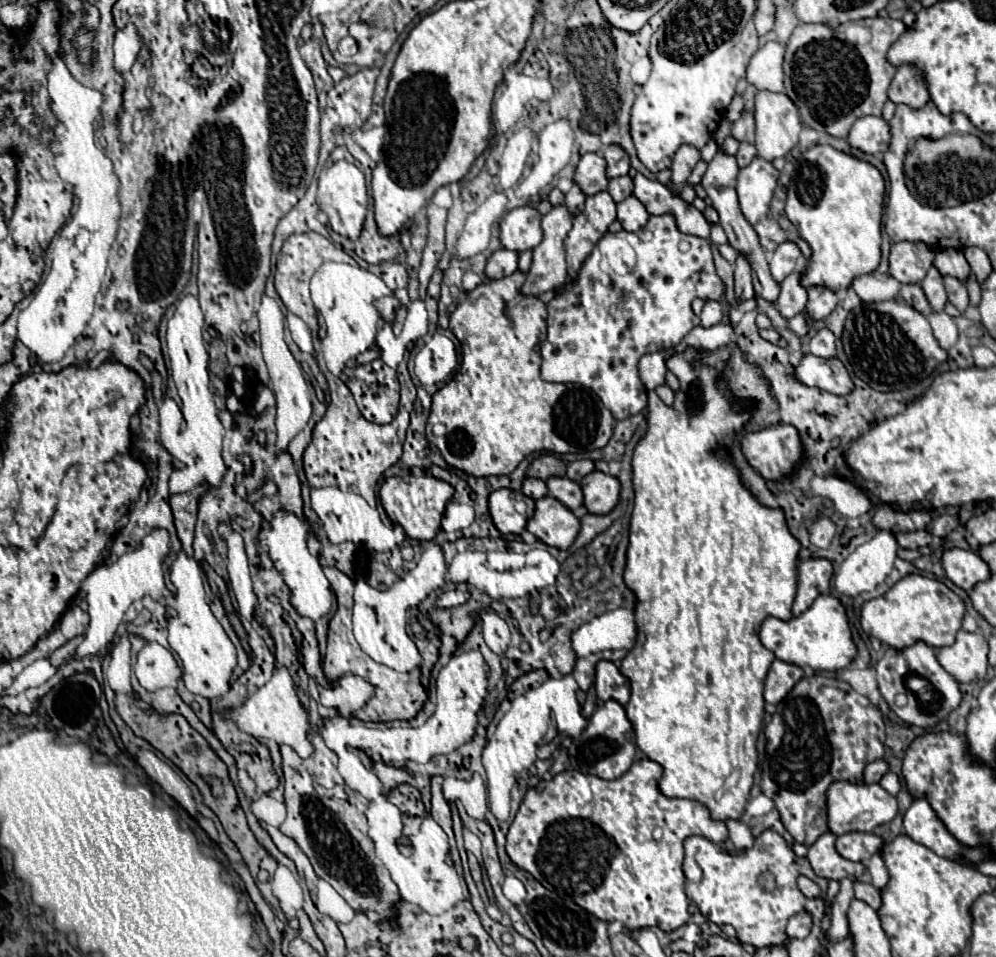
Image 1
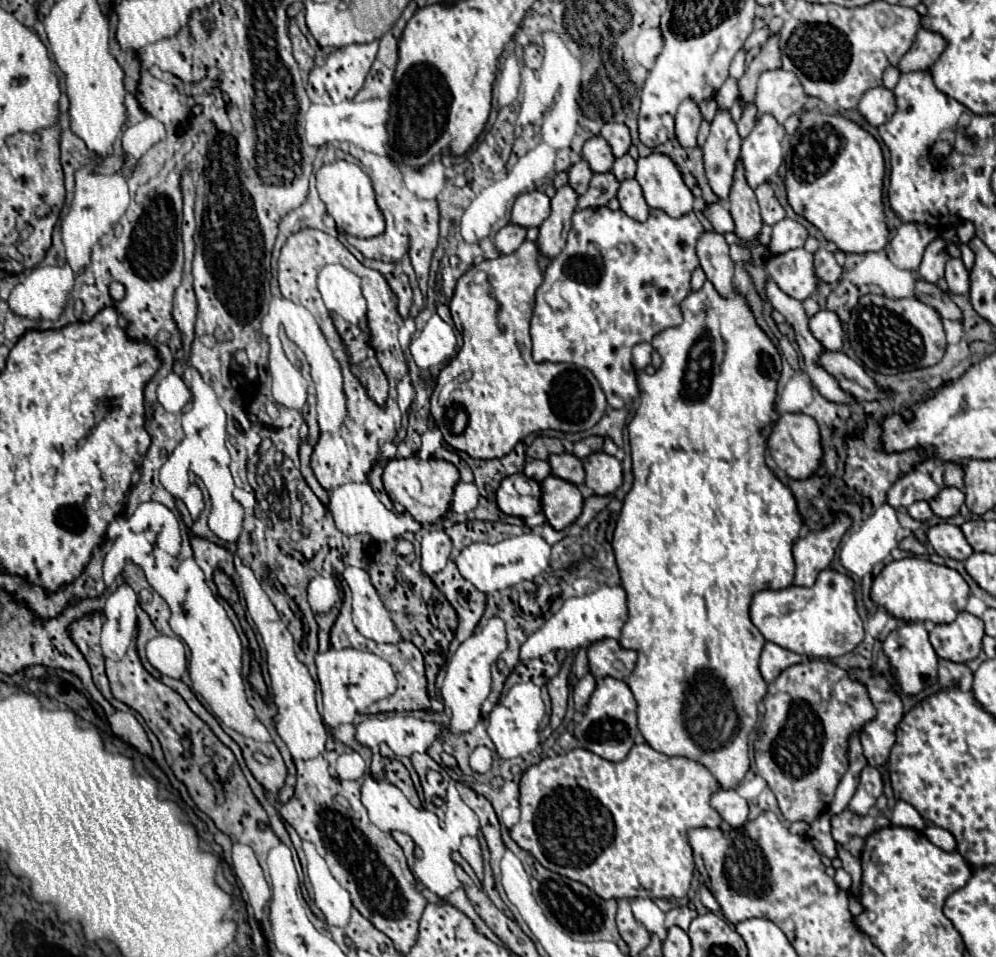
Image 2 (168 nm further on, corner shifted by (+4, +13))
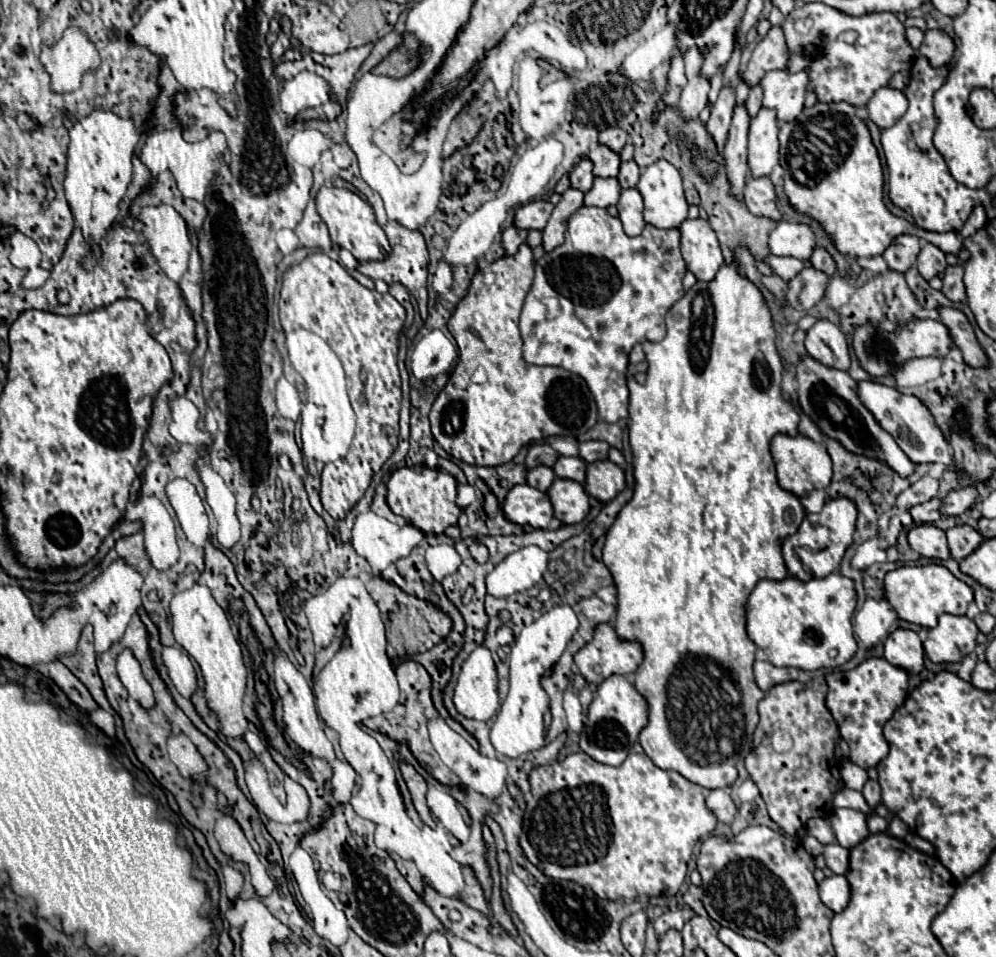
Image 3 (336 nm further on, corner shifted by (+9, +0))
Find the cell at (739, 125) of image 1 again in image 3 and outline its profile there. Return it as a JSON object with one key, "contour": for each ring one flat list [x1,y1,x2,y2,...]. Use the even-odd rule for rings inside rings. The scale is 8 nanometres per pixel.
{"contour":[[771,27,769,33,753,49,753,55,743,73,743,81,747,81,749,85,757,85,767,71,785,69,787,63,789,63,789,49,785,45,783,29]]}

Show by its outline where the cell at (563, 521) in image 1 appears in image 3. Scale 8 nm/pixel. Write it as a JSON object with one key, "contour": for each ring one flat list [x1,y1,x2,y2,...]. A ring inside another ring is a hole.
{"contour":[[557,477,547,493,551,497,555,517,565,525,581,523,589,513,589,495,577,481,565,481]]}

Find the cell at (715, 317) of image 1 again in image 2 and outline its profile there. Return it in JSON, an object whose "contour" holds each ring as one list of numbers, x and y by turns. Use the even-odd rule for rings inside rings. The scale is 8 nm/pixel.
{"contour":[[704,282,704,286,698,292,690,292,686,296,686,300,682,302,682,314,684,314,684,322,680,326,662,330,652,340,652,346,662,356,662,366,660,370,656,370,654,376,638,374,640,406,632,422,628,424,634,486,624,498,624,508,616,522,614,540,612,540,616,564,622,576,622,588,628,594,628,622,622,628,620,646,626,650,638,652,636,668,628,676,626,684,630,686,638,704,638,730,642,732,644,740,654,750,664,752,666,756,684,756,706,766,712,772,712,776,718,780,722,790,732,790,740,784,740,780,746,776,750,768,748,734,758,720,758,702,766,696,766,682,762,680,758,670,760,654,766,640,750,620,750,614,748,614,750,600,754,592,762,592,766,588,782,590,792,584,794,580,792,546,794,546,794,540,798,540,800,536,802,518,798,514,792,492,776,478,776,474,766,466,766,460,764,460,762,428,770,424,770,416,774,412,776,384,782,370,782,360,776,346,756,326,754,316,740,294,732,298,722,298,710,282]]}

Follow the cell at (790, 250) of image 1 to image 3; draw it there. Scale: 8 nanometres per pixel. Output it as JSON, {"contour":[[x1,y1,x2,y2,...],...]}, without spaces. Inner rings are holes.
{"contour":[[779,221,769,235,769,247,773,255,807,261,815,249,815,233,805,223]]}

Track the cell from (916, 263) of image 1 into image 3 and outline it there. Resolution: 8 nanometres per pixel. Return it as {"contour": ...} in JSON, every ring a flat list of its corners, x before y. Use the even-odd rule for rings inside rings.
{"contour":[[901,235,891,241,891,245,885,249,883,259,887,261,889,269,905,273,911,265,917,263,919,255,919,237,913,235]]}

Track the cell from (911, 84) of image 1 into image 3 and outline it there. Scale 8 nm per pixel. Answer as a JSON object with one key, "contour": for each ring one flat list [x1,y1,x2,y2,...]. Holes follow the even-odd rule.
{"contour":[[929,29,925,33,925,41,923,41,921,49,919,49,919,55,927,57,931,61,931,65,941,67,941,65,951,61,953,51,955,51,955,43,945,31]]}

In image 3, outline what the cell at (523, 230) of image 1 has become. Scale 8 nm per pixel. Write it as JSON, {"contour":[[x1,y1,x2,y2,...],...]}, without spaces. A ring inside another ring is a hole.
{"contour":[[533,201,527,205,521,205,515,213,515,227,521,229,543,229,549,221,549,215,553,211,553,205,549,201]]}

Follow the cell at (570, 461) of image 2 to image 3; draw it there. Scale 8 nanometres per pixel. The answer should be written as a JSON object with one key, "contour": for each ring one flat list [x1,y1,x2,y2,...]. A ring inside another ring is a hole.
{"contour":[[559,457,557,463,553,465,553,471,557,477,563,479,571,479,571,481,585,481,585,461,581,461,581,457]]}

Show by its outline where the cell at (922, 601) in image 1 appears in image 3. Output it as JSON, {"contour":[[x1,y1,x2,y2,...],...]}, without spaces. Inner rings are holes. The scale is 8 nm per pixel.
{"contour":[[921,565,921,567,897,567,885,577,885,597,897,615,909,623,921,627,935,627,941,613,965,615,967,605,973,601,973,589,957,579,945,565]]}

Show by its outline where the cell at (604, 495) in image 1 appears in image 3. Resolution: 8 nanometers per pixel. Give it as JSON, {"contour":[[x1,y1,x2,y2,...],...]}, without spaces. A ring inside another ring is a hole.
{"contour":[[595,461,593,465,587,465,587,479,585,479,585,491,607,503,617,493,625,489,625,475,623,471,611,463,611,461]]}

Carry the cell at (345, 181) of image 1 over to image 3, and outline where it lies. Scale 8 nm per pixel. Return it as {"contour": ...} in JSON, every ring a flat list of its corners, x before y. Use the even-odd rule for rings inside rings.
{"contour":[[321,187,321,191,317,193,317,211,329,227,331,241,335,245,351,251,359,263,383,261,385,257,389,257,391,245,389,245,383,229,375,221,375,213,373,213,371,205,367,201,363,201,359,195,355,195,347,189,339,189,339,187]]}

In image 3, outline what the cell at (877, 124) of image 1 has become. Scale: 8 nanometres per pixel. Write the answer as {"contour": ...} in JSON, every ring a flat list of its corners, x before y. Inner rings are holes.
{"contour":[[885,85,885,87,877,89,877,93,867,103,869,119,881,129,891,127,905,115,907,105,909,103,907,103,907,97,903,91]]}

